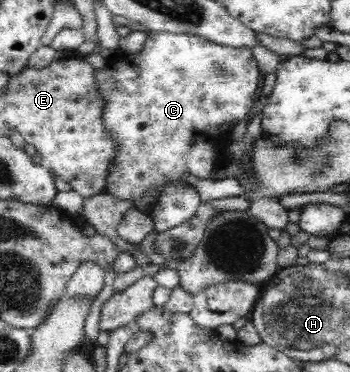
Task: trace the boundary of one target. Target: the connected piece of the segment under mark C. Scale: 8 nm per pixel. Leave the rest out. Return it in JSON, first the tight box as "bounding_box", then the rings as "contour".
{"bounding_box":[96,31,263,206],"contour":[[[150,31],[140,52],[122,54],[121,59],[122,62],[114,56],[108,58],[108,64],[96,73],[105,131],[115,145],[104,192],[133,201],[136,206],[137,200],[153,188],[159,192],[157,198],[170,186],[194,188],[185,181],[187,176],[213,180],[212,175],[219,166],[230,160],[226,146],[232,129],[254,108],[255,95],[261,85],[263,75],[252,48],[223,46],[199,35]]]}

